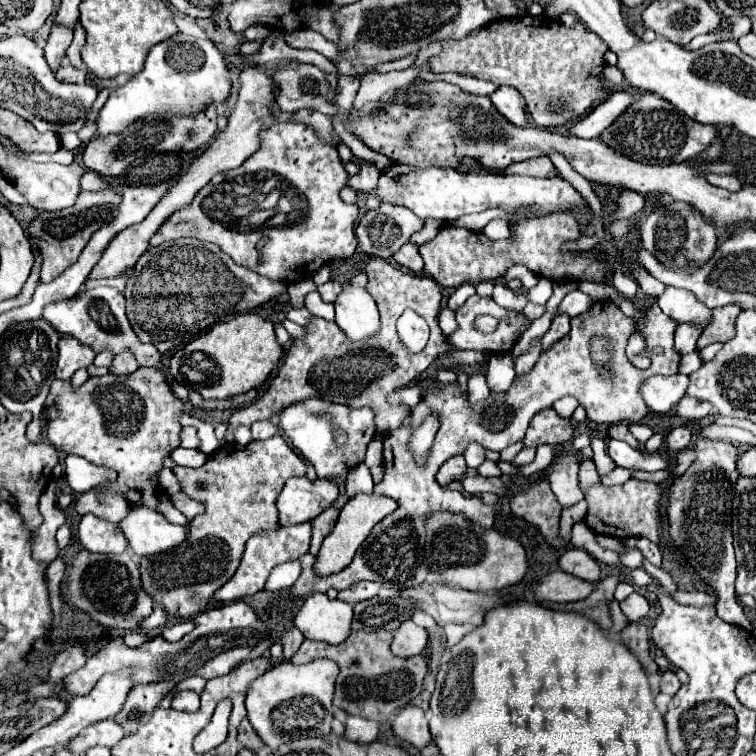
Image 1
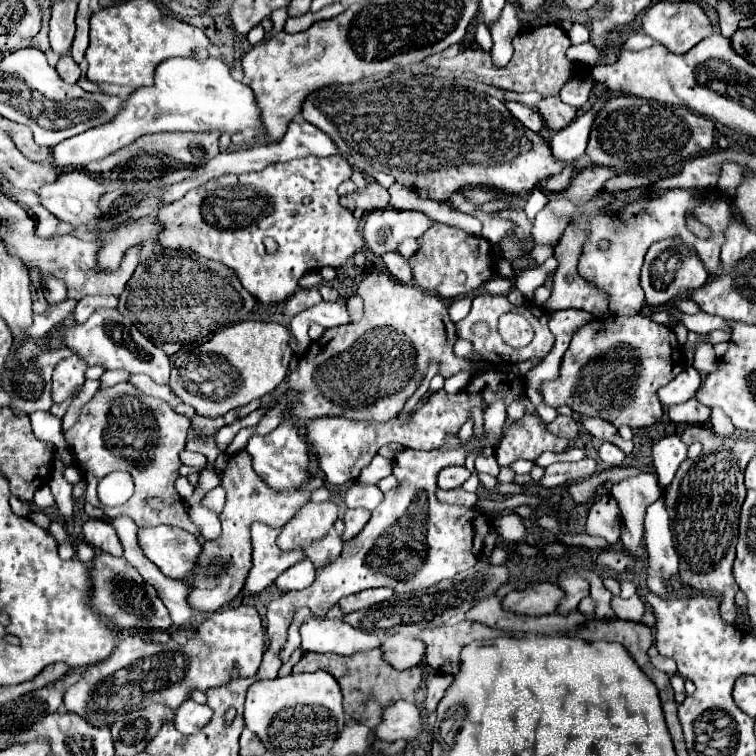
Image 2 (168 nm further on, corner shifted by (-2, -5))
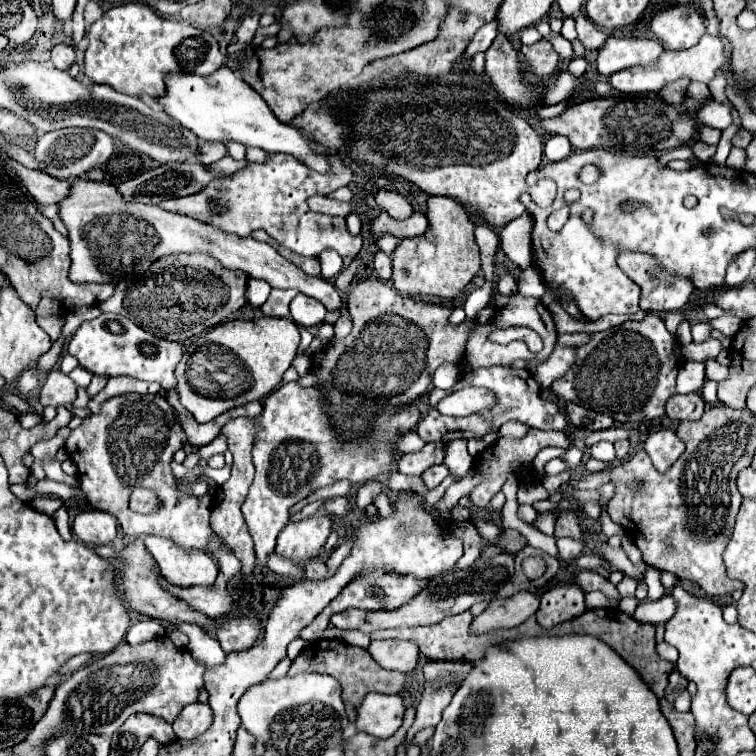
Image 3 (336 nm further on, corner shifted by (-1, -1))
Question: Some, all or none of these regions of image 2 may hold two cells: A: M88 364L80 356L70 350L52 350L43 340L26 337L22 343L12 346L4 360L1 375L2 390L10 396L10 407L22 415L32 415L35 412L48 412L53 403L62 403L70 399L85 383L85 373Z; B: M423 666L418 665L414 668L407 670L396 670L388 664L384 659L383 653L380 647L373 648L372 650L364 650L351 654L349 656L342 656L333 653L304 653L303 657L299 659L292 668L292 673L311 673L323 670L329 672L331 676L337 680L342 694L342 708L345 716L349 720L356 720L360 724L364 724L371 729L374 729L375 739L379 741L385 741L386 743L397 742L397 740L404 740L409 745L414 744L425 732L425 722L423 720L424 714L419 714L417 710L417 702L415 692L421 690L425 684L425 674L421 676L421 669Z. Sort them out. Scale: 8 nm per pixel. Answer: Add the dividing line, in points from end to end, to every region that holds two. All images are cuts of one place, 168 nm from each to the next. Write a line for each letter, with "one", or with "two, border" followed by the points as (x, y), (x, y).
A: two, border (70, 354), (65, 356), (53, 368), (50, 391), (50, 398), (53, 402)
B: two, border (414, 701), (399, 699), (393, 703), (382, 713), (382, 719), (376, 725), (376, 729)

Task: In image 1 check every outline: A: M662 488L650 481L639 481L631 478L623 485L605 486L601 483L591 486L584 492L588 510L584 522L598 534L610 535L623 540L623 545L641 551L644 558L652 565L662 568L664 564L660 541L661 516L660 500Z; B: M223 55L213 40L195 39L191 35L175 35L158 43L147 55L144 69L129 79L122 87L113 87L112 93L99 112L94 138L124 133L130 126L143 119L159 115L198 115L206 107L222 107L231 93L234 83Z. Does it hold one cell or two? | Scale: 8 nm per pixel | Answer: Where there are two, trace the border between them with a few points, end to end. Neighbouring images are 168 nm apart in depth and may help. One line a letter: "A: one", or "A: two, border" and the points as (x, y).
A: two, border (623, 540), (630, 536), (645, 536), (659, 545)
B: one

